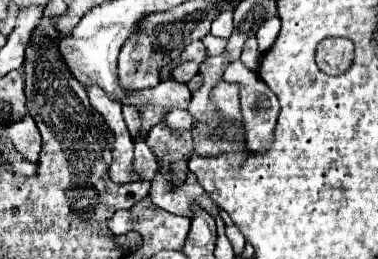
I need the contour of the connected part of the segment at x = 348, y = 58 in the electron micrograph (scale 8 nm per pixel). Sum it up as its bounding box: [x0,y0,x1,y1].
[316,38,354,76]

